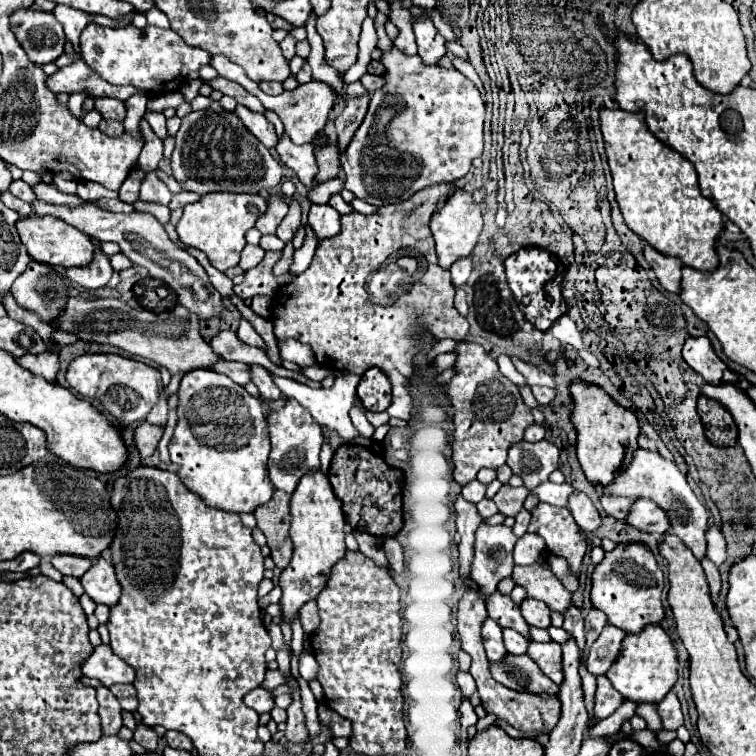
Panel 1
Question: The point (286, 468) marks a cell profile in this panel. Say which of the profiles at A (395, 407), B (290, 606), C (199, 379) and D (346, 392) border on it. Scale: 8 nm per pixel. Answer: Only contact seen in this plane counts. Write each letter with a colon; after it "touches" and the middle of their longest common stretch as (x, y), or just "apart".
A: apart
B: touches (302, 477)
C: touches (269, 454)
D: touches (306, 408)

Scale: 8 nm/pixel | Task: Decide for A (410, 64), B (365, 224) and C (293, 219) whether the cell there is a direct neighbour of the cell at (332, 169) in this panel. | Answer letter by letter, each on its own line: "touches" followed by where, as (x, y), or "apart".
A: touches (340, 166)
B: apart
C: apart

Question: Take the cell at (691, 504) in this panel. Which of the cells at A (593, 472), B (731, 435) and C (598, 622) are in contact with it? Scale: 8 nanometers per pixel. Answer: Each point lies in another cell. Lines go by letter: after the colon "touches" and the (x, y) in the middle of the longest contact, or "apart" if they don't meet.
A: touches (619, 472)
B: apart
C: apart

